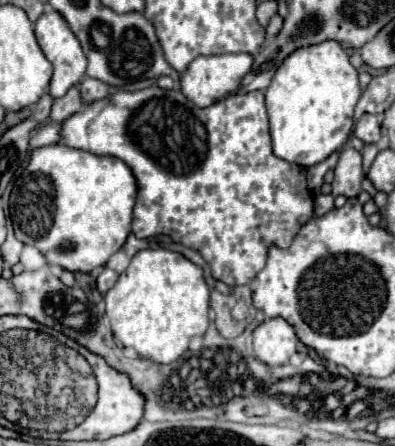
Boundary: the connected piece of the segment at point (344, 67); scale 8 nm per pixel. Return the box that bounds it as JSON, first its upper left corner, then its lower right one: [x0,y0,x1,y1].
[266,40,362,166]

